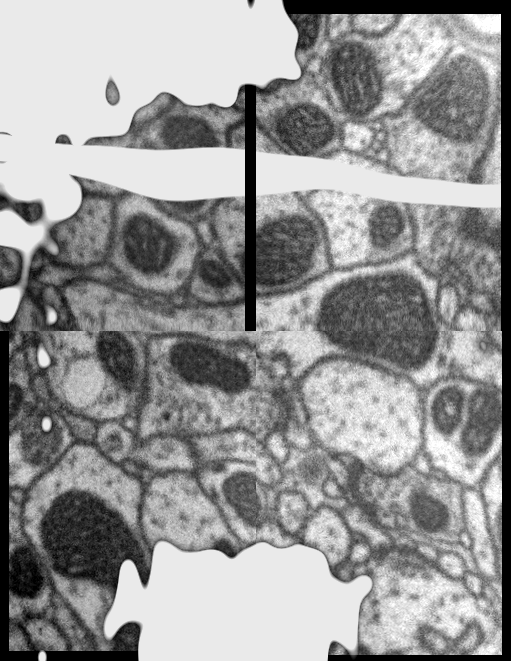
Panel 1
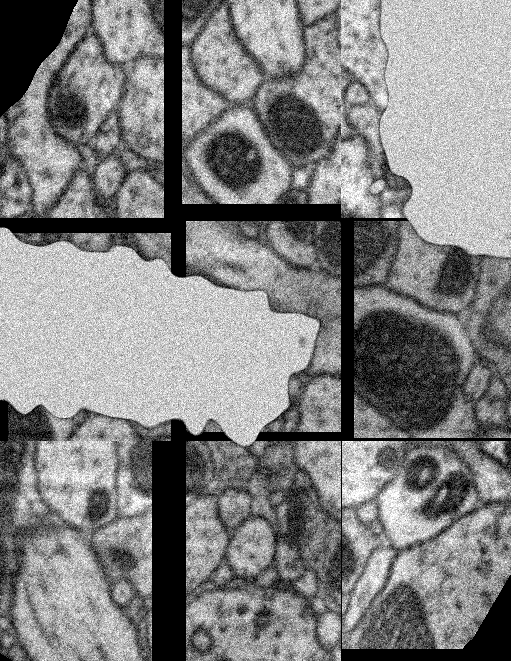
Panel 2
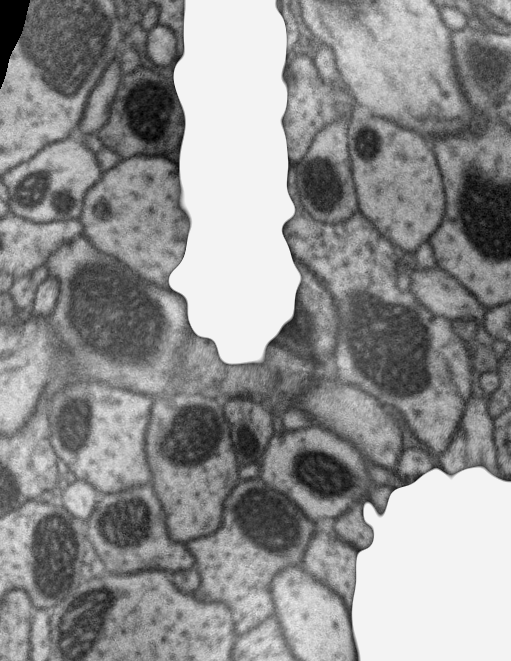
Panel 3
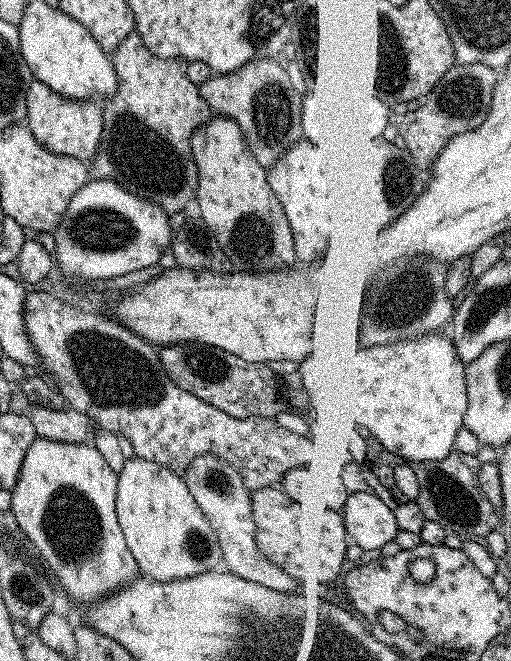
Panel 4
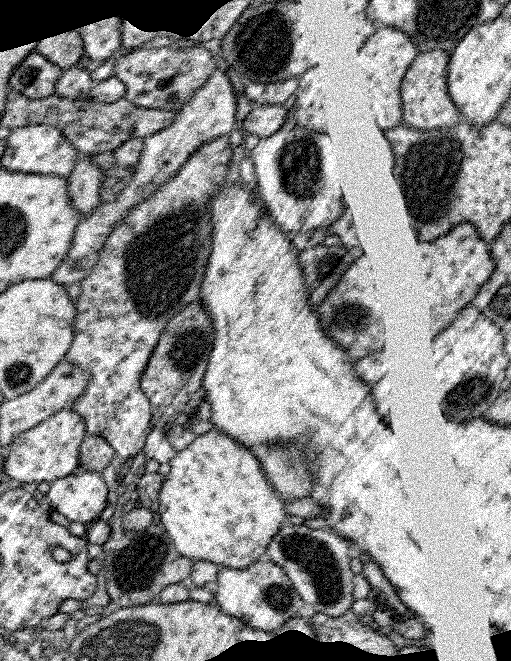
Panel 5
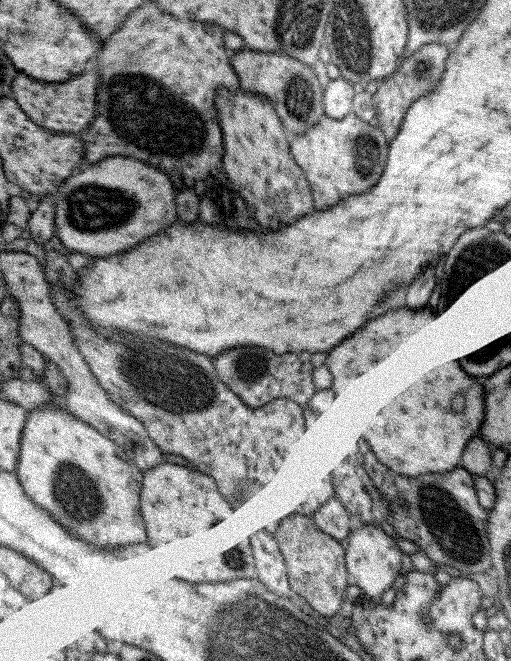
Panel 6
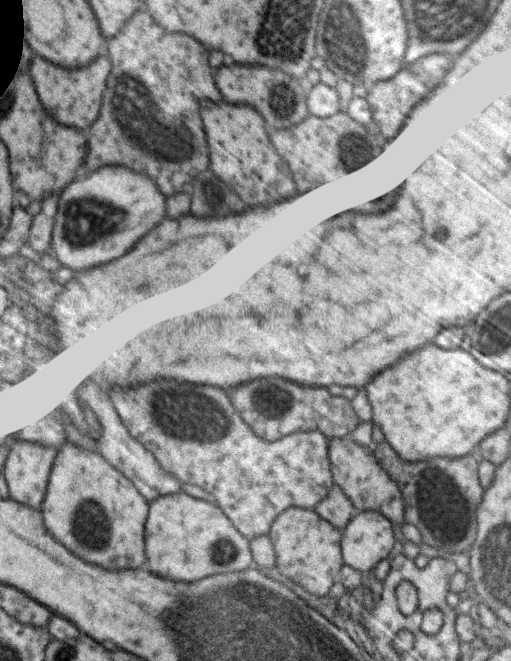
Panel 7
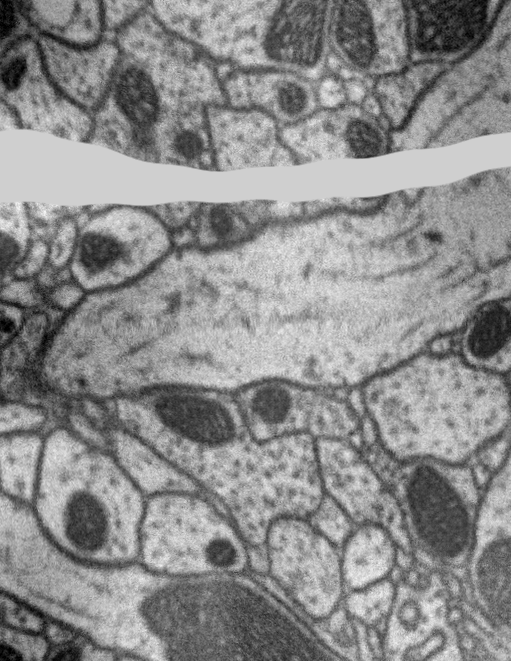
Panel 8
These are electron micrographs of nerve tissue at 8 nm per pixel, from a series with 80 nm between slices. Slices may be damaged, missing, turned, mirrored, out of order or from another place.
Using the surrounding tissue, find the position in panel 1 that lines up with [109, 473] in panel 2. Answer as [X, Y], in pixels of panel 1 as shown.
[218, 523]

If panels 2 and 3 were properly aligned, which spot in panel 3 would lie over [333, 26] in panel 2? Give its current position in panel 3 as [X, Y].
[237, 622]

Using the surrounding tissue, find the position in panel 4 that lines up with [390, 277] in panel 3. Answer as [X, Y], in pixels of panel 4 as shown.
[128, 424]

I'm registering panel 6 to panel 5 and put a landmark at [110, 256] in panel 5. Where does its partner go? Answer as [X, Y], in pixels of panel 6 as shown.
[132, 414]

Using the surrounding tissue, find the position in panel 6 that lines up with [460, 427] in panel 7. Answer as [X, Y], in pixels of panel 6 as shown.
[445, 435]

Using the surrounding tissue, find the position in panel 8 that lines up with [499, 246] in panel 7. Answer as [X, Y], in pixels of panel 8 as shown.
[491, 250]

